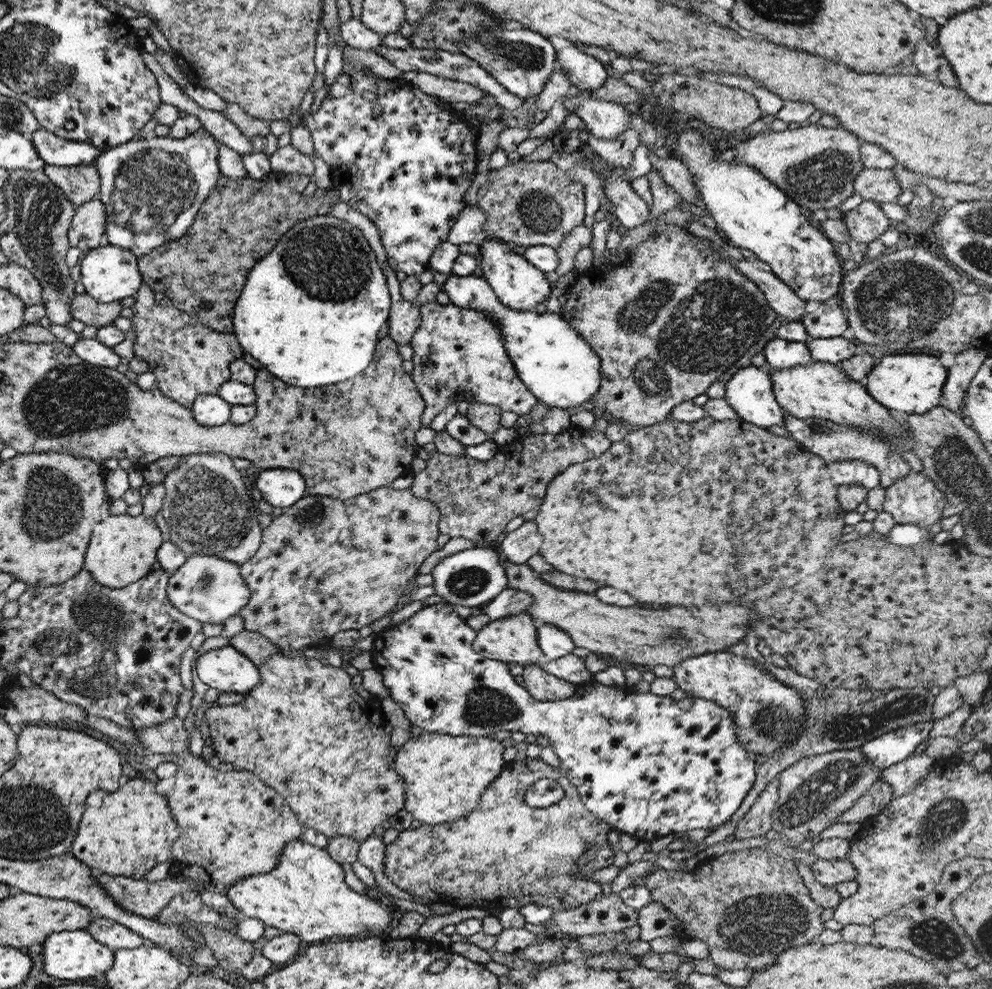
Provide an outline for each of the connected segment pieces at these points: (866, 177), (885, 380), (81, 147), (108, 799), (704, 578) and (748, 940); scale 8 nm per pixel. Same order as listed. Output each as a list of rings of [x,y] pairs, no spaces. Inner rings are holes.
[[[863,168],[853,179],[852,187],[853,194],[863,201],[875,203],[893,203],[901,194],[901,187],[891,169]]]
[[[921,352],[915,354],[897,354],[897,356],[881,357],[879,364],[873,365],[867,375],[867,384],[864,386],[869,396],[885,408],[901,410],[908,416],[924,414],[929,409],[937,407],[939,397],[942,396],[942,386],[947,372],[939,360],[933,356],[925,356]]]
[[[40,127],[29,140],[39,159],[52,166],[93,165],[102,153],[88,143],[61,139]]]
[[[133,778],[128,779],[111,794],[105,794],[103,790],[95,790],[85,798],[83,816],[80,816],[76,835],[69,849],[78,862],[87,865],[91,870],[138,880],[156,864],[169,860],[172,844],[179,833],[177,823],[171,816],[166,796],[155,793],[155,787],[146,779]]]
[[[705,417],[696,422],[677,422],[667,420],[656,425],[640,427],[629,431],[620,441],[612,442],[609,448],[597,458],[590,458],[562,470],[544,492],[542,503],[536,509],[537,513],[532,519],[538,526],[543,544],[539,554],[551,564],[555,570],[579,576],[597,582],[597,586],[611,586],[621,592],[629,592],[629,596],[637,602],[647,604],[669,604],[669,606],[687,606],[687,604],[719,604],[731,602],[737,605],[741,598],[753,602],[759,598],[769,598],[769,594],[777,594],[777,590],[785,590],[785,586],[793,586],[801,578],[807,578],[821,566],[824,558],[838,543],[842,535],[843,516],[846,511],[841,508],[836,497],[838,486],[832,481],[826,464],[817,455],[804,449],[793,439],[773,435],[767,429],[749,424],[747,422],[717,421]],[[709,518],[719,518],[725,522],[707,522]],[[803,558],[809,558],[811,564],[805,564]]]
[[[762,847],[723,853],[706,859],[700,867],[688,873],[663,869],[652,872],[645,875],[644,887],[649,890],[653,901],[670,910],[680,922],[676,926],[676,934],[683,939],[699,939],[704,942],[709,958],[719,969],[765,968],[781,950],[813,942],[824,929],[820,919],[822,908],[808,895],[795,863],[765,851]]]

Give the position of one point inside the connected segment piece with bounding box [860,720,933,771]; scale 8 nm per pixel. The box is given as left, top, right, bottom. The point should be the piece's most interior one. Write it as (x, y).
(893, 746)

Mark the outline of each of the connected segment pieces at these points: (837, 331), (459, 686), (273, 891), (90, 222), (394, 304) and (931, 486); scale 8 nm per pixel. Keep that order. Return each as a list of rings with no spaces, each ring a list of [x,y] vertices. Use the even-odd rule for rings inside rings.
[[[816,304],[812,312],[803,315],[800,323],[811,339],[848,335],[848,320],[836,305]]]
[[[447,602],[436,603],[432,606],[425,605],[415,612],[413,616],[407,618],[405,622],[401,622],[397,626],[391,626],[391,628],[384,628],[376,634],[369,652],[372,657],[371,661],[375,664],[381,677],[383,677],[383,687],[387,689],[388,698],[399,706],[409,724],[419,726],[424,732],[435,732],[451,735],[452,737],[488,737],[489,734],[499,732],[499,730],[507,730],[510,733],[522,732],[525,735],[533,734],[535,737],[544,736],[550,742],[549,746],[553,748],[553,754],[557,755],[560,760],[557,772],[576,788],[584,807],[590,813],[604,820],[609,828],[630,834],[638,841],[651,842],[667,835],[685,834],[688,830],[695,830],[695,828],[708,830],[727,821],[738,809],[743,797],[747,794],[749,787],[754,781],[757,764],[753,753],[747,753],[745,747],[736,739],[730,712],[722,706],[704,698],[685,697],[682,700],[673,700],[670,695],[655,696],[649,691],[636,694],[631,688],[602,686],[595,680],[585,684],[585,686],[577,686],[569,698],[539,702],[537,699],[531,698],[523,687],[516,684],[514,678],[509,675],[509,664],[491,658],[483,658],[476,651],[473,651],[472,643],[475,638],[475,630],[469,628],[465,620],[459,618]]]
[[[301,839],[290,840],[281,847],[277,864],[271,870],[242,879],[224,890],[224,895],[236,911],[243,917],[256,918],[264,926],[273,926],[285,933],[297,935],[306,943],[316,944],[330,936],[357,936],[361,939],[386,936],[383,931],[389,928],[393,918],[393,906],[371,893],[361,895],[350,890],[344,882],[341,865],[328,855],[326,849],[311,846]]]
[[[97,198],[74,207],[67,231],[68,245],[80,251],[91,250],[104,243],[105,207]]]
[[[387,258],[383,266],[383,274],[387,283],[387,293],[390,298],[389,316],[387,321],[387,334],[396,344],[409,344],[412,334],[420,325],[418,307],[405,300],[400,295],[399,282],[396,273],[389,267]]]
[[[923,472],[907,473],[894,480],[885,490],[880,510],[889,513],[897,524],[915,524],[926,528],[934,522],[939,522],[939,514],[945,506],[944,494],[935,483]]]

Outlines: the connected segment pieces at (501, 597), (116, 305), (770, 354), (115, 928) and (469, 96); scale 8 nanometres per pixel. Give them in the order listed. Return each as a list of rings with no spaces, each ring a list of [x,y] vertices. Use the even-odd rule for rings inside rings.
[[[505,587],[495,598],[485,604],[483,612],[490,621],[515,617],[527,613],[532,600],[530,594]]]
[[[85,292],[81,295],[74,293],[70,302],[70,315],[73,319],[83,322],[84,326],[111,325],[111,322],[119,316],[122,309],[120,301],[97,302]]]
[[[775,337],[764,345],[762,351],[767,366],[776,370],[805,365],[812,361],[804,342],[789,342]]]
[[[94,914],[86,926],[86,931],[97,942],[103,946],[108,946],[111,950],[134,949],[143,944],[143,939],[129,930],[129,927],[123,926],[113,919]]]
[[[402,72],[401,78],[421,92],[445,100],[448,103],[474,103],[479,101],[483,95],[489,95],[466,82],[433,76],[428,72]]]

